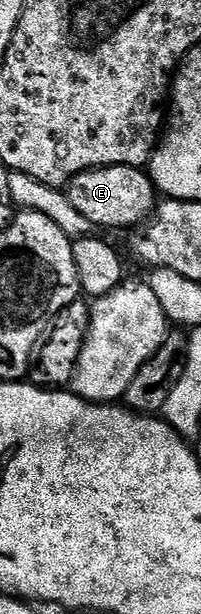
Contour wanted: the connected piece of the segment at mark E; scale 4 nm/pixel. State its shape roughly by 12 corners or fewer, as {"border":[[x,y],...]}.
{"border":[[109,165],[70,180],[66,198],[106,229],[151,220],[145,168]]}

